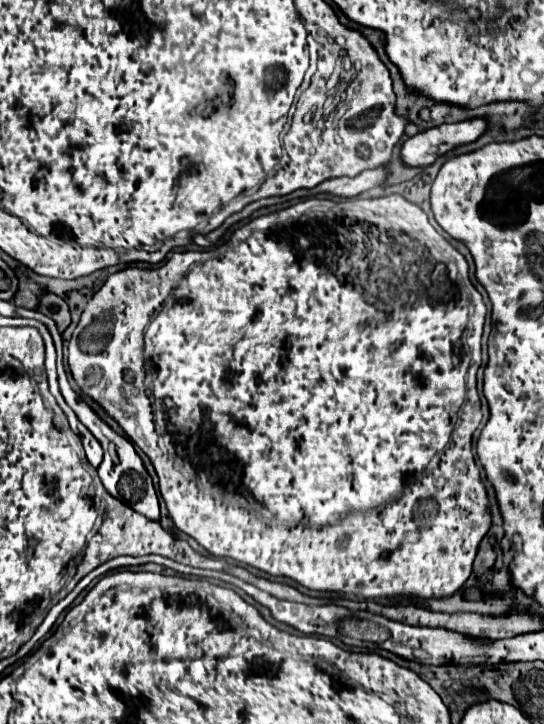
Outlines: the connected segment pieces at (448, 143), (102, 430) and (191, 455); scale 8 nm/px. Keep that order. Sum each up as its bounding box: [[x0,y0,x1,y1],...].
[[402,118,488,166],[66,396,160,520],[68,186,490,600]]

